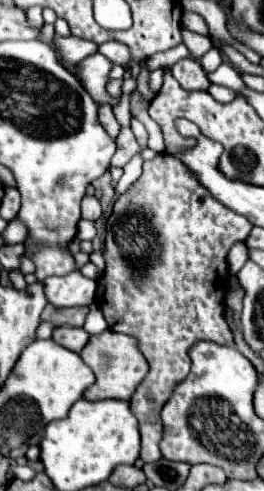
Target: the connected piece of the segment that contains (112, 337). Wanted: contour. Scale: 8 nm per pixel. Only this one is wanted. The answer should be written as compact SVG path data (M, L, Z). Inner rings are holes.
M109 329L105 333L101 333L101 335L91 337L89 343L85 345L85 349L79 355L81 355L83 363L89 365L91 371L95 373L95 377L97 377L95 383L83 393L83 399L87 399L87 401L99 401L99 399L123 399L123 401L129 401L135 387L141 383L141 379L149 371L147 359L137 349L137 341L133 337L127 337L127 335L109 331Z

